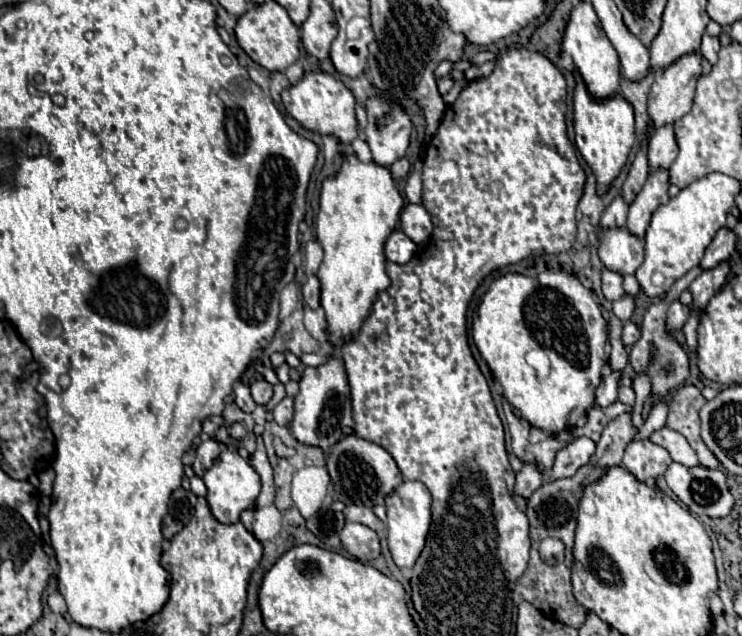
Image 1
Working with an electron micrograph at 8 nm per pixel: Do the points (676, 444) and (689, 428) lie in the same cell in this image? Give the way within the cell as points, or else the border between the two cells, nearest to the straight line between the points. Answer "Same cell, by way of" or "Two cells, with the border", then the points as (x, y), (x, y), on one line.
Two cells, with the border (666, 425), (671, 430), (676, 430), (685, 436), (691, 448), (697, 453), (700, 465)

